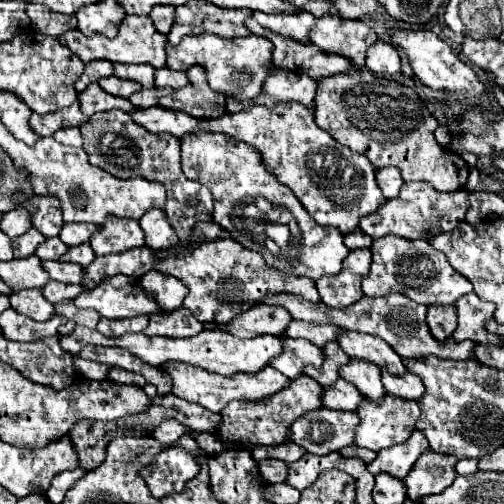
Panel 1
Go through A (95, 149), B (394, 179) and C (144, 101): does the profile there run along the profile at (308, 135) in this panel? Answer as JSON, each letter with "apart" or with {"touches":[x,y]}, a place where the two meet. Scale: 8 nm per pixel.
{"A":{"touches":[149,131]},"B":{"touches":[379,186]},"C":{"touches":[147,107]}}

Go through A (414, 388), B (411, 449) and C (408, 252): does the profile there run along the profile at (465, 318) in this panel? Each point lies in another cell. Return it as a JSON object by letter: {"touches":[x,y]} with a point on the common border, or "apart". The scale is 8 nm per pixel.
{"A":"apart","B":"apart","C":{"touches":[462,296]}}

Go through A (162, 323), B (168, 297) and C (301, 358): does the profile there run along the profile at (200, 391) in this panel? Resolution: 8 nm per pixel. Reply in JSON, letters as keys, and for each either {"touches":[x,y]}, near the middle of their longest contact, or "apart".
{"A":"apart","B":"apart","C":{"touches":[279,371]}}

